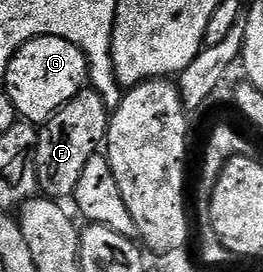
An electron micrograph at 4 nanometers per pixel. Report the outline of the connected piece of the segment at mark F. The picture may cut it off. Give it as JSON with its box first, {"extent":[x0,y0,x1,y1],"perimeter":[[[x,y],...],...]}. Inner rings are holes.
{"extent":[35,89,110,200],"perimeter":[[[86,89],[71,97],[71,101],[60,107],[38,130],[35,173],[42,196],[57,200],[73,194],[87,161],[102,150],[105,134],[109,132],[110,114],[99,93]]]}

